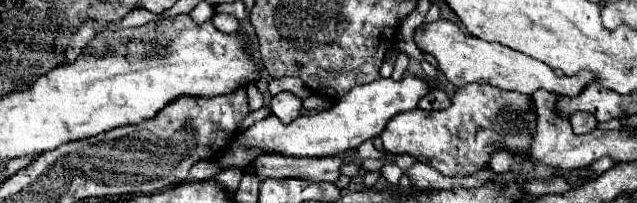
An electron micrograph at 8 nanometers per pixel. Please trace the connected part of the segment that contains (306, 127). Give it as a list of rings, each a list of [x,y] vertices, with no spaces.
[[[405,76],[397,82],[393,78],[379,78],[371,84],[355,86],[331,110],[321,110],[315,116],[299,116],[287,126],[277,116],[267,116],[265,120],[253,124],[249,130],[239,134],[237,142],[243,146],[259,146],[283,156],[341,154],[341,152],[359,148],[365,140],[379,136],[393,116],[415,110],[419,100],[427,96],[433,88],[435,88],[433,84],[415,76]]]

